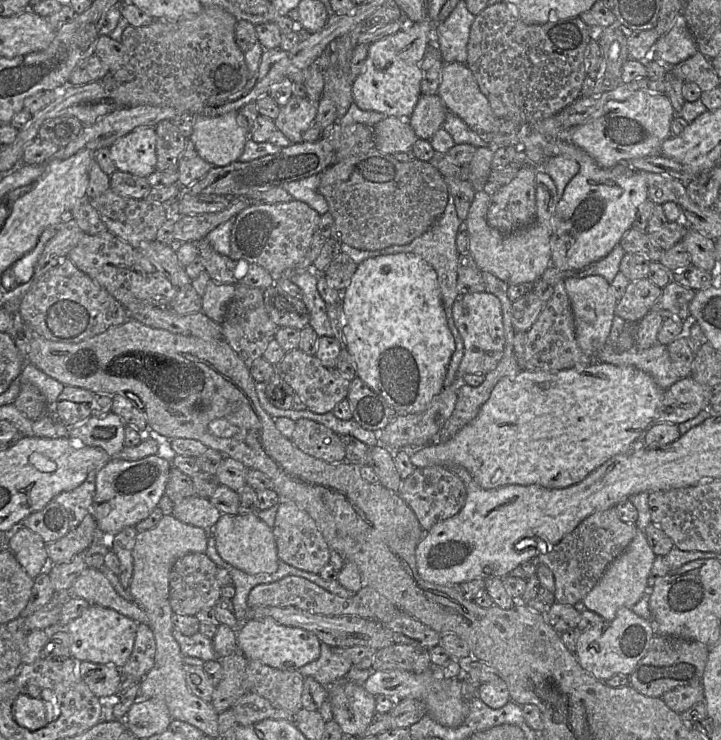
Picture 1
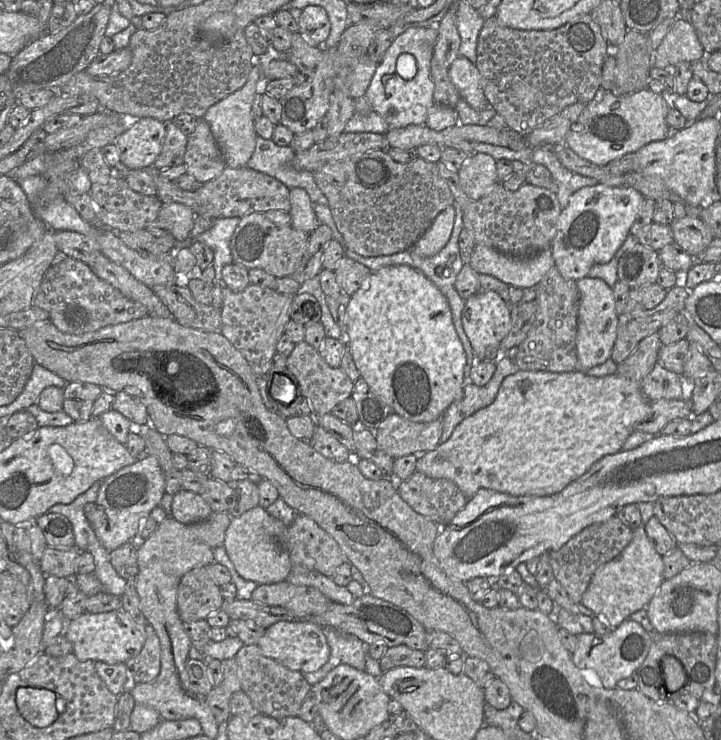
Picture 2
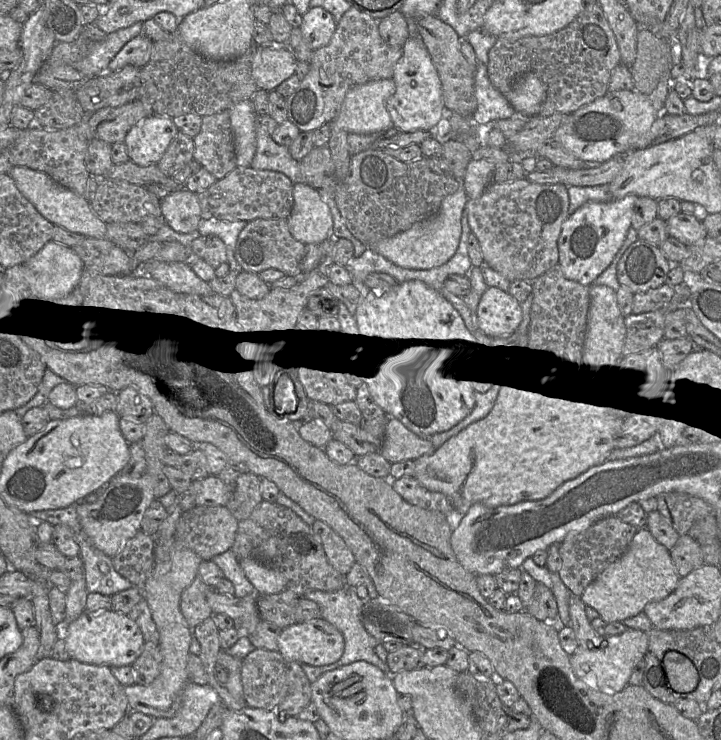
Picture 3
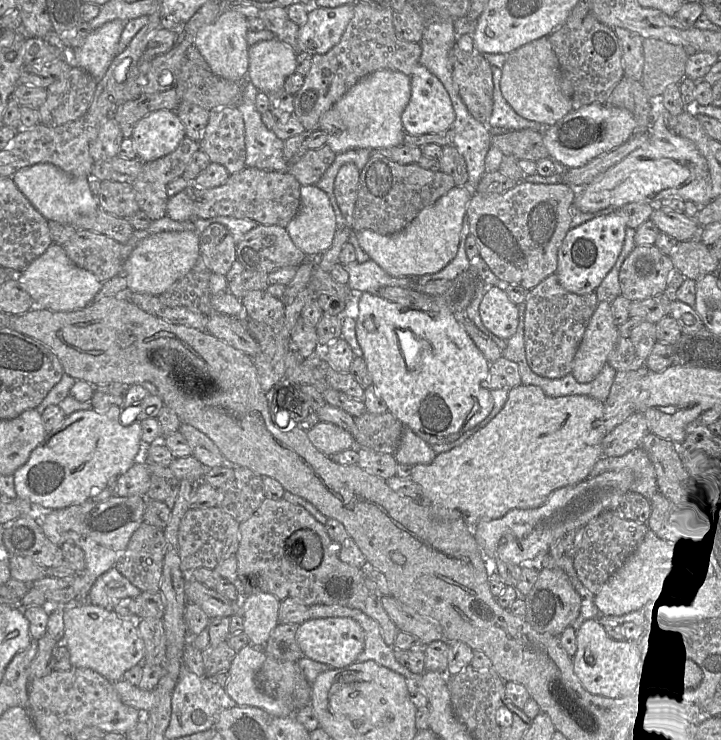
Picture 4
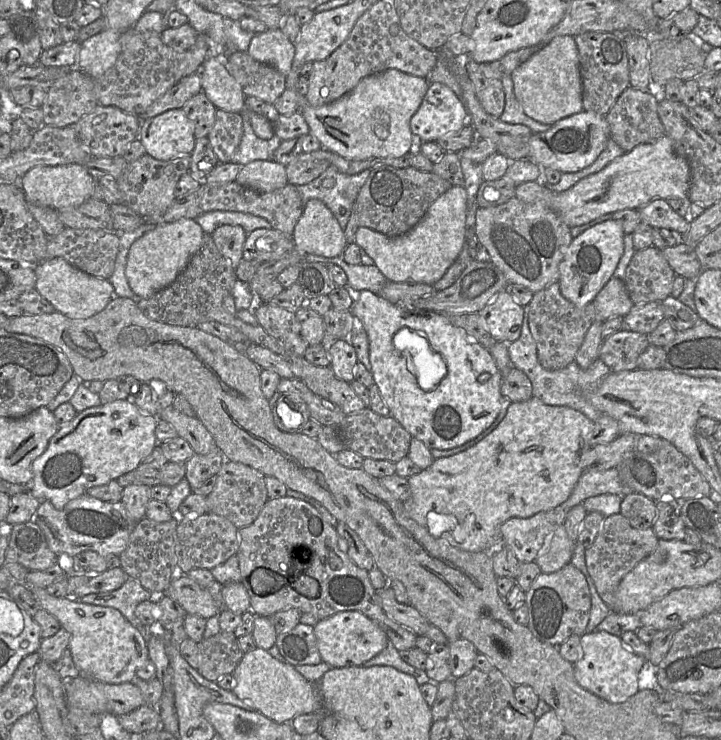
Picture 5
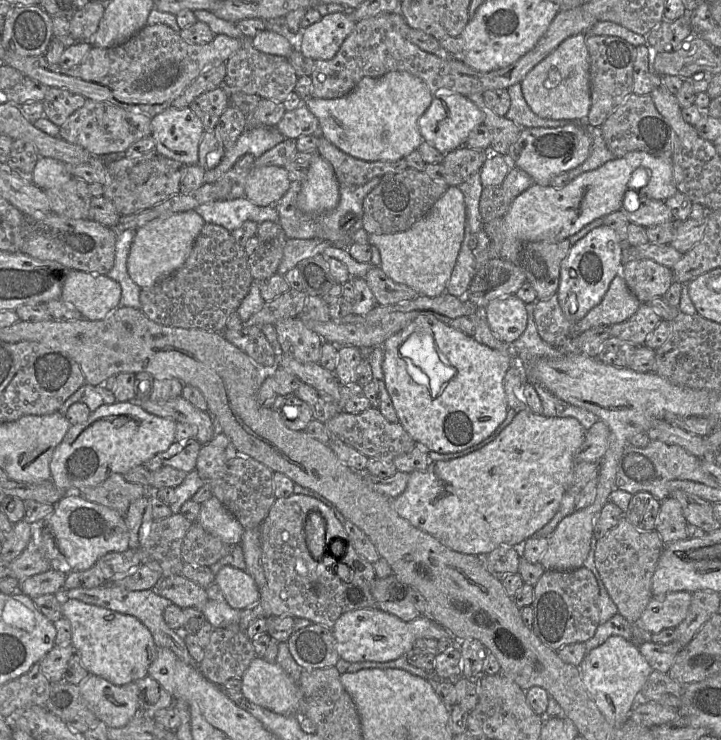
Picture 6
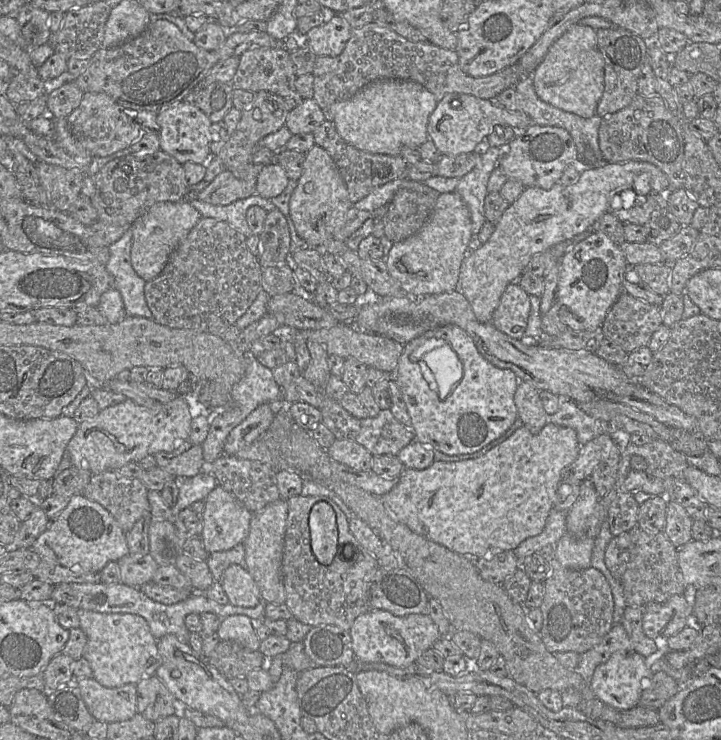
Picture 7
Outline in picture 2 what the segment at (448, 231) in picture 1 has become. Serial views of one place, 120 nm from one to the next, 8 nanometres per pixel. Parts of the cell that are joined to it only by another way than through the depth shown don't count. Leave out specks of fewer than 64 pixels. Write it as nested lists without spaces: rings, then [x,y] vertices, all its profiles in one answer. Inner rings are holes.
[[[454,201],[453,206],[455,208],[455,221],[454,221],[451,237],[449,241],[447,242],[447,244],[444,246],[444,248],[434,256],[421,257],[415,254],[411,249],[407,249],[407,250],[394,253],[394,254],[389,254],[389,255],[366,257],[366,256],[359,255],[358,253],[354,252],[353,250],[349,248],[345,250],[345,255],[349,257],[350,259],[353,259],[365,265],[372,271],[377,271],[385,266],[409,265],[421,271],[429,280],[431,280],[435,284],[435,286],[440,290],[440,292],[448,300],[448,303],[451,309],[453,324],[455,326],[456,332],[462,342],[463,348],[466,353],[467,360],[466,360],[466,365],[464,368],[464,376],[467,382],[469,380],[469,372],[470,372],[471,367],[479,360],[476,358],[473,352],[472,345],[464,331],[463,324],[462,324],[462,311],[463,311],[466,299],[462,298],[455,289],[456,277],[464,265],[464,262],[461,258],[460,250],[459,250],[459,234],[464,228],[464,224],[463,224],[464,211],[461,209],[461,207],[456,201]]]

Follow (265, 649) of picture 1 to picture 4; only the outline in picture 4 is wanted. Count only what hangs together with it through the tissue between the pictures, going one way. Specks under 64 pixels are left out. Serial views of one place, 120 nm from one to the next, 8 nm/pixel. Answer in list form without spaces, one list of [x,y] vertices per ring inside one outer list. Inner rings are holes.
[[[349,617],[308,619],[298,626],[296,641],[303,656],[331,668],[344,668],[354,662],[364,648],[365,635],[360,624]]]

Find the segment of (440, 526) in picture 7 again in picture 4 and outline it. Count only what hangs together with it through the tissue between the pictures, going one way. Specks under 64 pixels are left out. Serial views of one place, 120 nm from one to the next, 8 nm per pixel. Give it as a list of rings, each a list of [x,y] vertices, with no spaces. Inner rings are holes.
[[[521,384],[508,391],[505,405],[486,426],[465,440],[461,445],[447,452],[437,454],[432,463],[414,465],[411,479],[419,485],[424,495],[424,503],[428,504],[435,511],[435,516],[441,518],[442,521],[461,519],[470,526],[473,532],[473,526],[480,521],[500,518],[512,509],[537,508],[545,502],[553,491],[565,486],[575,485],[588,479],[592,468],[603,456],[602,441],[606,434],[608,434],[604,431],[603,415],[604,403],[592,397],[584,395],[549,397],[538,386]]]

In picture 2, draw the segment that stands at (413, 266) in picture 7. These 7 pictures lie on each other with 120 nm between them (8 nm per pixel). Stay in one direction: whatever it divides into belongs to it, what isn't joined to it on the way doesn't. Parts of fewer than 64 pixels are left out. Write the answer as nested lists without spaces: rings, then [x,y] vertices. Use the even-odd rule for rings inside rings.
[[[453,205],[440,212],[430,228],[418,239],[411,250],[421,257],[431,257],[441,251],[451,237],[455,221]]]

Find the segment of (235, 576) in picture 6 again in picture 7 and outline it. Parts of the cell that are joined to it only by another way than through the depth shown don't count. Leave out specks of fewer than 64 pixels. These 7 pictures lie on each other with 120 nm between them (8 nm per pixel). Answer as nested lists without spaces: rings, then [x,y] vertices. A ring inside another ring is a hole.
[[[237,564],[225,569],[220,583],[229,603],[234,606],[255,607],[263,600],[259,587],[248,570]]]

